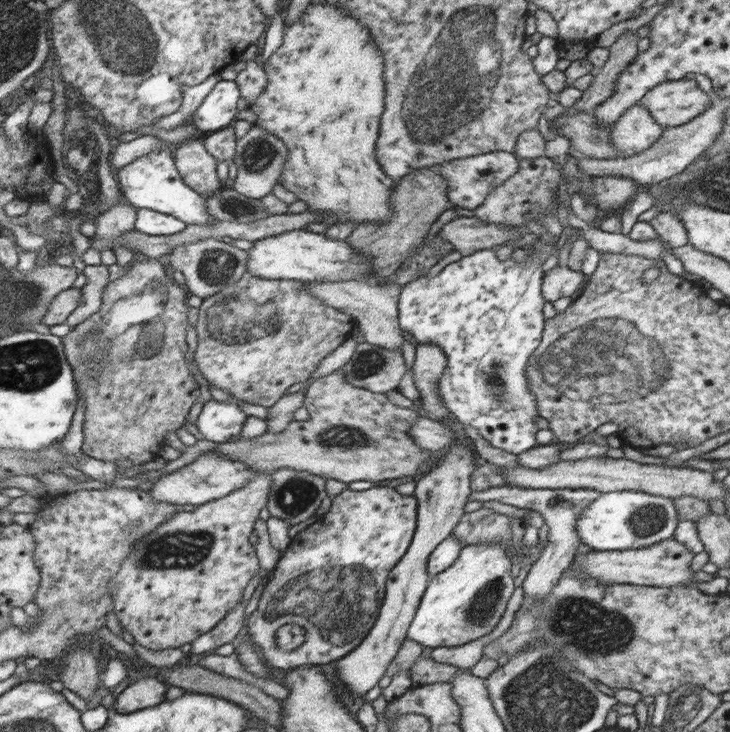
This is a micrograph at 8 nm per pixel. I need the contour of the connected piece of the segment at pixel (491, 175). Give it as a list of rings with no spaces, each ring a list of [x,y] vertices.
[[[491,151],[475,156],[455,158],[433,167],[446,180],[450,205],[473,210],[484,201],[484,196],[499,183],[506,181],[518,167],[518,159],[511,152]]]

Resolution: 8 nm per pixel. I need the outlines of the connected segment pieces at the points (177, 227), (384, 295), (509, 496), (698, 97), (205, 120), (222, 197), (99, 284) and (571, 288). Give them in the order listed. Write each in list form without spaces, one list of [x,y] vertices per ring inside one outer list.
[[[138,209],[136,230],[151,236],[171,236],[179,234],[187,224],[171,214],[163,214],[151,209]]]
[[[346,280],[345,282],[304,282],[304,289],[309,293],[320,298],[322,302],[330,307],[335,307],[338,311],[353,315],[356,318],[359,331],[363,334],[362,340],[366,343],[393,349],[401,352],[401,328],[398,325],[397,301],[400,287],[397,283],[389,286],[381,286],[378,283],[368,283],[366,281],[357,282],[356,280]]]
[[[502,485],[481,492],[472,492],[472,497],[469,500],[478,502],[494,500],[515,508],[539,512],[548,528],[546,536],[548,544],[541,551],[541,556],[529,568],[522,581],[522,591],[524,592],[523,596],[527,595],[536,601],[542,601],[548,596],[561,574],[569,567],[573,557],[577,556],[575,554],[577,546],[582,542],[576,531],[576,520],[583,509],[597,497],[599,497],[599,493],[590,489],[523,489]]]
[[[694,80],[663,82],[649,90],[639,103],[663,128],[681,126],[704,112],[713,94],[705,94]]]
[[[221,80],[212,88],[190,121],[202,131],[218,131],[233,125],[243,96],[236,81]]]
[[[225,187],[208,196],[208,209],[216,221],[250,224],[268,216],[261,199],[251,198]]]
[[[87,265],[83,273],[87,278],[87,283],[81,288],[84,290],[84,298],[76,312],[65,322],[70,328],[79,326],[89,317],[99,313],[104,304],[104,292],[110,284],[107,265]]]
[[[567,266],[553,267],[544,273],[543,295],[546,302],[553,302],[563,296],[575,296],[579,292],[584,279],[581,271],[571,270]]]

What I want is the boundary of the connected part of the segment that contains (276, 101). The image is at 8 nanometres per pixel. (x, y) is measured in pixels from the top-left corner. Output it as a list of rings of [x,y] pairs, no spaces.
[[[325,1],[319,2],[319,4],[310,3],[303,10],[303,14],[291,26],[284,28],[281,42],[276,51],[258,68],[262,68],[265,71],[266,86],[263,91],[259,92],[257,101],[251,107],[254,114],[257,115],[257,121],[254,125],[263,127],[273,136],[282,140],[287,149],[282,173],[276,180],[276,183],[283,185],[288,191],[294,192],[297,200],[303,200],[309,206],[305,211],[319,214],[319,219],[316,218],[315,222],[325,226],[333,226],[337,222],[347,222],[347,224],[351,222],[354,227],[357,224],[383,224],[383,222],[387,222],[392,215],[392,212],[390,212],[392,205],[388,200],[397,183],[392,182],[388,175],[380,169],[379,157],[373,150],[375,140],[377,140],[377,130],[379,130],[379,116],[383,112],[383,58],[381,58],[381,51],[373,42],[370,32],[367,32],[367,28],[352,16],[345,16],[335,6],[335,3],[327,4]]]

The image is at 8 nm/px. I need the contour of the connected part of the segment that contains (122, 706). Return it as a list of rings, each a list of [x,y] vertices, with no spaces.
[[[145,677],[125,688],[116,699],[116,711],[131,714],[138,710],[160,706],[167,698],[169,685],[156,678]]]

